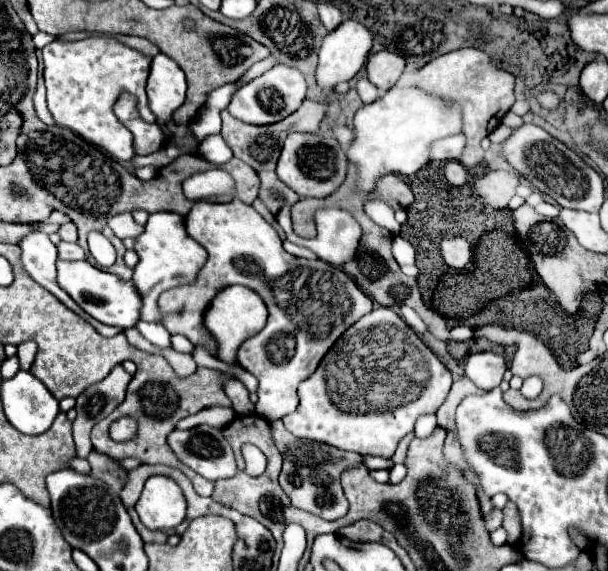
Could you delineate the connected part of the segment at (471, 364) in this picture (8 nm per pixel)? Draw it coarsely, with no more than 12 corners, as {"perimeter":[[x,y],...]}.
{"perimeter":[[469,354],[465,374],[483,390],[501,384],[505,356]]}

